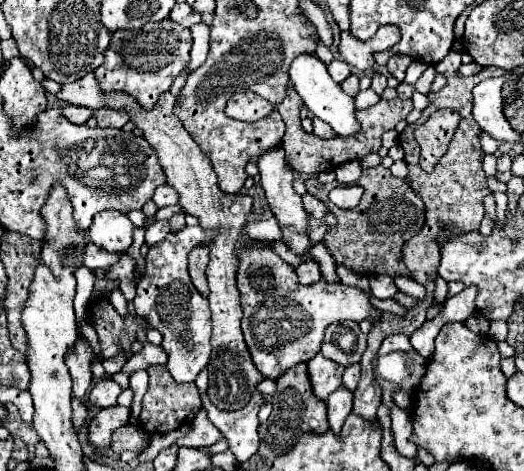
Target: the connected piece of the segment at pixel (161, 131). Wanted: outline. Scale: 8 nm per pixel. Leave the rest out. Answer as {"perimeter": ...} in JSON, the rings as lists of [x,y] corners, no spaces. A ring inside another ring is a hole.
{"perimeter":[[[88,73],[74,83],[62,85],[58,99],[68,101],[72,105],[88,107],[92,111],[98,111],[98,109],[126,111],[130,115],[130,121],[144,133],[144,139],[156,151],[156,157],[166,175],[166,183],[178,191],[178,205],[184,209],[184,213],[194,215],[200,221],[200,227],[210,239],[210,245],[208,245],[210,263],[206,269],[208,287],[210,287],[208,301],[212,311],[212,353],[208,361],[208,373],[210,373],[208,395],[210,395],[210,401],[222,411],[234,411],[244,407],[246,399],[244,401],[240,401],[240,397],[236,399],[236,393],[254,393],[256,383],[262,381],[262,375],[254,367],[242,337],[242,329],[240,329],[242,307],[238,301],[238,287],[236,287],[236,273],[240,265],[238,251],[244,247],[250,247],[252,243],[252,239],[242,233],[252,211],[252,197],[250,195],[234,197],[218,189],[216,173],[212,169],[210,159],[200,151],[200,147],[194,143],[190,133],[182,127],[180,119],[172,113],[172,107],[176,101],[172,93],[162,93],[160,101],[148,111],[148,109],[142,109],[142,105],[128,93],[122,93],[122,91],[104,93],[96,75]]]}

